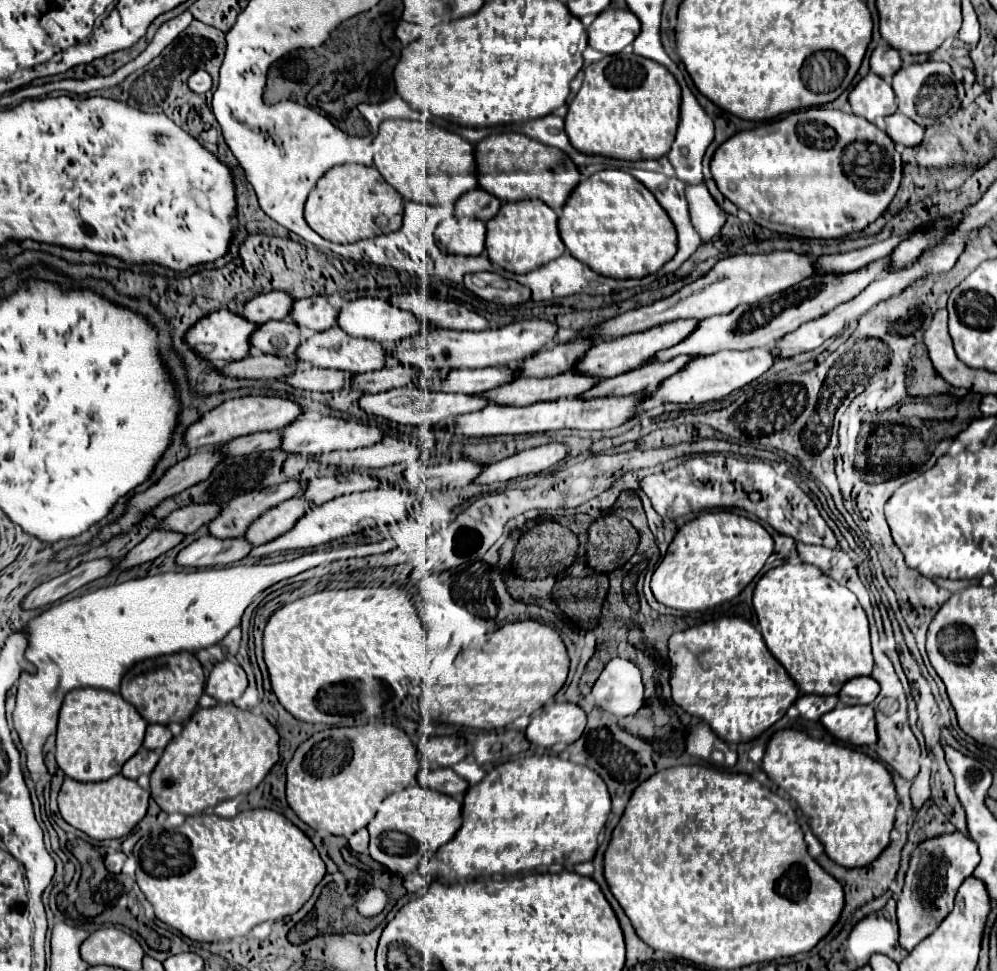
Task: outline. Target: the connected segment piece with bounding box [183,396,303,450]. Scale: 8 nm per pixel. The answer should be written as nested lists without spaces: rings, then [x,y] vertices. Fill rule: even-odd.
[[[245,396],[245,398],[233,398],[223,402],[221,406],[213,408],[211,412],[205,412],[195,424],[191,424],[185,434],[183,442],[189,450],[201,450],[217,444],[225,444],[231,438],[239,438],[245,434],[255,434],[255,432],[267,432],[267,430],[281,430],[287,424],[291,424],[299,414],[301,406],[285,400],[285,398],[269,398],[269,396]]]

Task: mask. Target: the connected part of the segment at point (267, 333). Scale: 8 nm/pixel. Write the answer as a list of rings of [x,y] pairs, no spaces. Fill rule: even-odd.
[[[271,320],[271,322],[259,326],[257,332],[253,332],[253,336],[249,336],[249,346],[253,350],[285,358],[285,356],[293,356],[293,352],[301,344],[301,340],[303,340],[301,328],[297,324],[293,324],[291,320],[289,322]]]

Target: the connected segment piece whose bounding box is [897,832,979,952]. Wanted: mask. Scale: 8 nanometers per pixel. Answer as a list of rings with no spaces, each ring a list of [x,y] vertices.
[[[961,832],[939,834],[921,840],[909,858],[903,892],[897,900],[897,922],[899,922],[899,944],[911,952],[921,940],[925,940],[953,910],[953,898],[961,882],[973,874],[979,864],[977,844]]]

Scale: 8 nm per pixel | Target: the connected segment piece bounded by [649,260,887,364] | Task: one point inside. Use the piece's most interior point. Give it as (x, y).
(756, 326)

